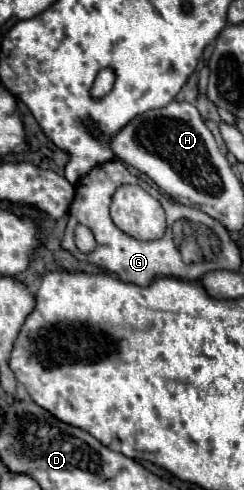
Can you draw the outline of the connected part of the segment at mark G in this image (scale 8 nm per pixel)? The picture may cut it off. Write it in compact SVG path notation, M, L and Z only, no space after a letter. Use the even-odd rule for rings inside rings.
M106 161L98 167L94 167L86 177L82 177L76 185L76 193L74 193L74 201L70 205L70 219L68 219L68 227L66 227L66 233L64 233L64 239L62 239L62 249L68 251L72 255L72 229L76 225L86 225L94 237L96 237L96 251L88 253L88 255L74 255L78 261L88 261L88 263L94 263L94 265L100 265L104 267L106 271L110 273L116 273L122 281L126 283L134 283L134 285L150 285L152 279L156 275L164 275L164 277L178 277L178 279L188 279L188 281L196 281L202 271L198 273L196 269L198 267L190 267L186 265L182 259L174 259L174 239L172 239L172 225L178 221L178 217L184 217L184 207L178 205L176 201L168 199L164 193L152 189L152 195L158 197L160 203L166 203L166 215L168 215L168 229L164 233L162 239L156 239L156 241L136 241L134 237L128 237L124 231L120 231L118 227L114 227L114 223L110 221L110 201L112 201L112 195L114 191L120 187L120 185L126 185L126 183L136 183L136 185L142 185L142 187L148 187L148 183L144 183L140 177L132 175L124 163L120 161Z

